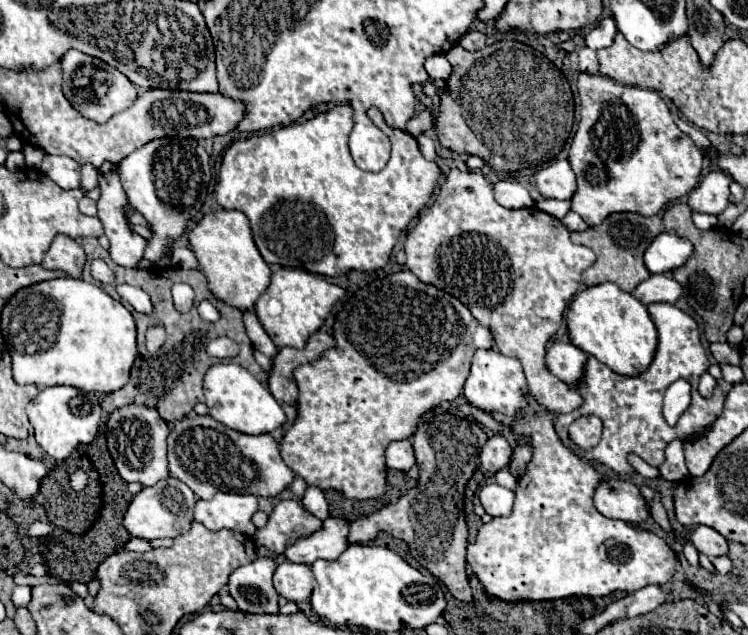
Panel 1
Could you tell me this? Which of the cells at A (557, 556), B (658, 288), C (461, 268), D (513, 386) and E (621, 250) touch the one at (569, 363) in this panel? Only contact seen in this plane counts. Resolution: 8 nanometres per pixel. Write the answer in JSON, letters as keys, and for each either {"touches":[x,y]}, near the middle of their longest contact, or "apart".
{"A":"apart","B":"apart","C":{"touches":[550,371]},"D":"apart","E":"apart"}

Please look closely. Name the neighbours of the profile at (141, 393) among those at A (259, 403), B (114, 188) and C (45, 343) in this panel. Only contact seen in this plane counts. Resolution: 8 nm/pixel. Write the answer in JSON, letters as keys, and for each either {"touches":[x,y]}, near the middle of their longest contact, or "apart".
{"A":{"touches":[248,371]},"B":{"touches":[117,263]},"C":{"touches":[128,377]}}

